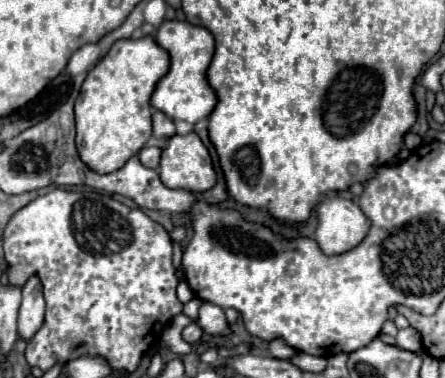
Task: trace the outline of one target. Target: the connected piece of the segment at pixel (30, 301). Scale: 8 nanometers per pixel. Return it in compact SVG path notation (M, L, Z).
M37 274L29 276L23 286L23 300L19 308L19 336L29 340L43 324L45 298L41 290L41 280Z

